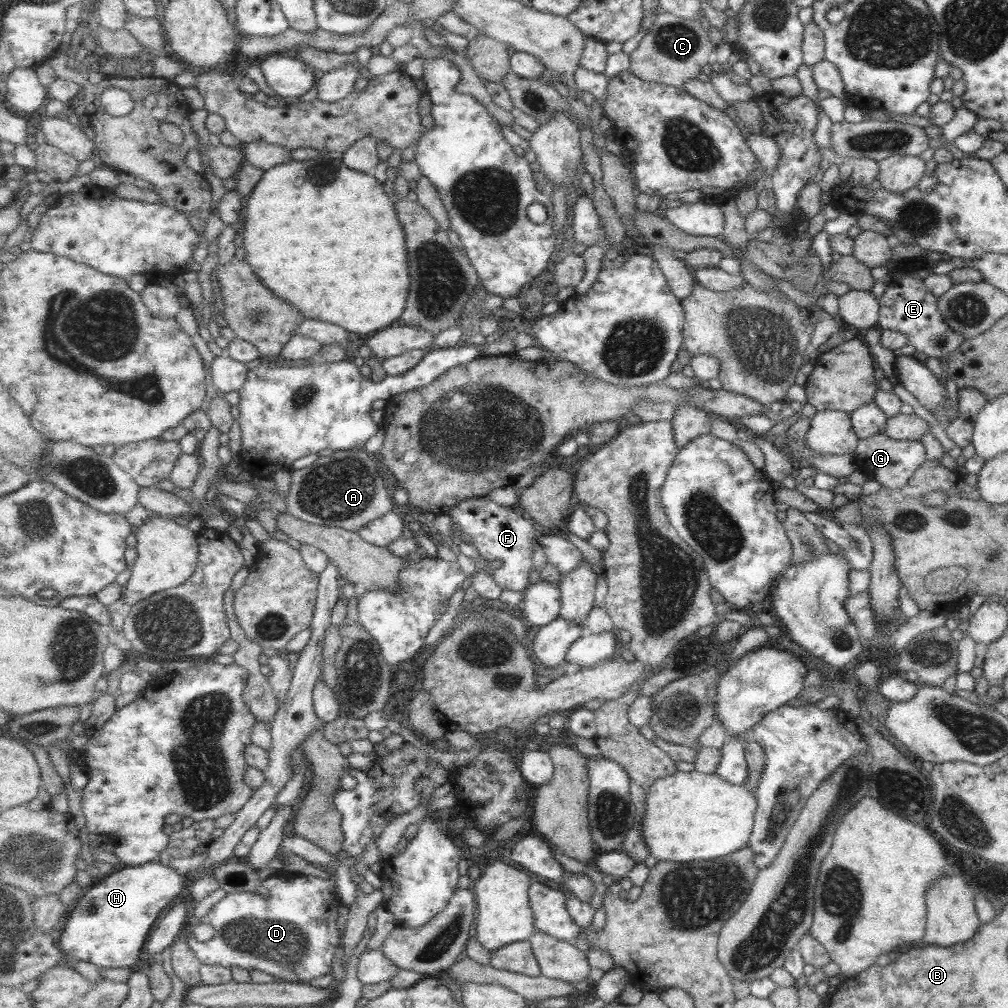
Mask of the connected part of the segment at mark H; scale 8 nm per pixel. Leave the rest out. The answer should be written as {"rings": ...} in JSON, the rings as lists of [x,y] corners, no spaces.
{"rings":[[[152,862],[139,866],[126,866],[113,874],[99,877],[85,889],[78,904],[69,909],[70,913],[64,931],[60,937],[60,946],[73,958],[95,964],[101,968],[133,968],[143,960],[144,944],[149,936],[153,922],[159,914],[173,904],[183,892],[183,876],[178,870],[161,862]]]}

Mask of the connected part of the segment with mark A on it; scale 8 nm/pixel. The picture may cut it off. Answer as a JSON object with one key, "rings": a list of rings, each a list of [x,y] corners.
{"rings":[[[359,449],[335,451],[328,456],[318,457],[315,464],[291,471],[290,489],[283,498],[287,504],[287,512],[311,524],[359,531],[395,508],[396,504],[393,504],[389,490],[385,486],[385,478],[379,474],[381,465],[382,462],[377,462],[377,458],[371,458],[367,451]]]}

